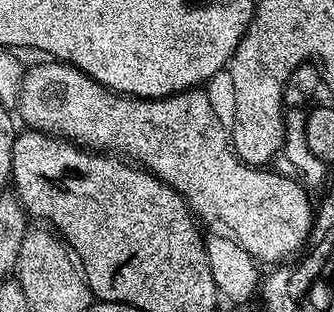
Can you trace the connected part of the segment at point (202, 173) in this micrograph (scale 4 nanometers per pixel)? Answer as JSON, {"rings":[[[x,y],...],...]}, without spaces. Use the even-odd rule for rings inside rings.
{"rings":[[[42,62],[46,63],[27,66],[22,72],[16,115],[21,122],[22,119],[26,122],[29,130],[56,135],[59,139],[99,153],[113,153],[145,167],[184,196],[190,210],[203,224],[211,223],[214,226],[211,228],[237,239],[239,245],[259,264],[278,265],[290,261],[305,243],[307,246],[316,218],[315,204],[310,204],[311,192],[297,179],[281,175],[277,169],[263,169],[242,162],[231,146],[228,127],[212,111],[205,90],[181,91],[163,99],[138,99],[135,95],[110,91],[70,63]]]}

